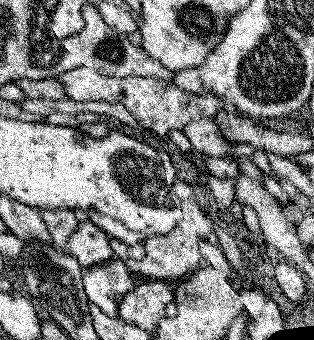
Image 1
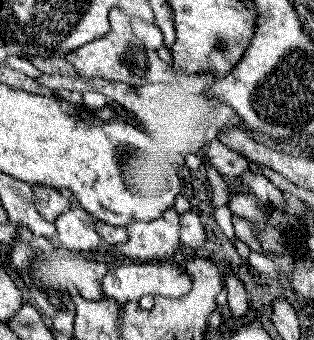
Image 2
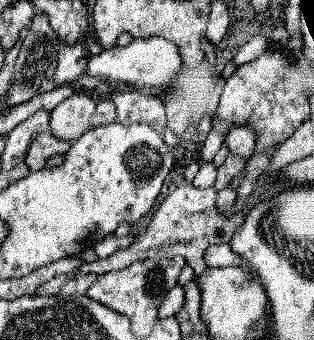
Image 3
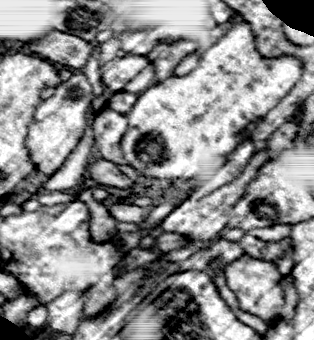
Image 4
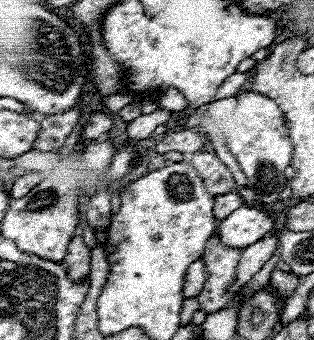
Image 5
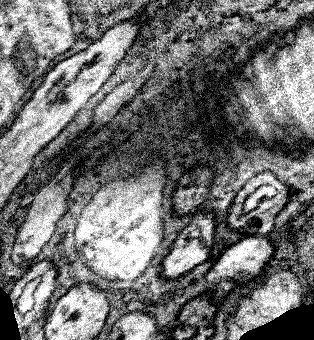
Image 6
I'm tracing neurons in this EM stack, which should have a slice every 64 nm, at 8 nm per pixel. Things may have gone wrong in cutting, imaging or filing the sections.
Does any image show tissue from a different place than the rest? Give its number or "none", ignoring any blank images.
6

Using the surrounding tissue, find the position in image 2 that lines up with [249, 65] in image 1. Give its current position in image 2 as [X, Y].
[268, 91]

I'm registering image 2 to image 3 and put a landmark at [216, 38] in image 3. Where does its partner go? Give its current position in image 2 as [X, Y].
[237, 291]

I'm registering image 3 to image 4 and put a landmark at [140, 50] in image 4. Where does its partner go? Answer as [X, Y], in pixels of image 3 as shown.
[49, 113]

